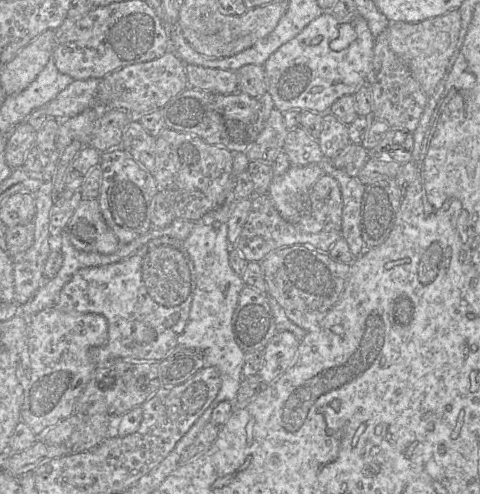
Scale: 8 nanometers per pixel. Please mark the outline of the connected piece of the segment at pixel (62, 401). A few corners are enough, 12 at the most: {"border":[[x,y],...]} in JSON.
{"border":[[100,314],[28,319],[21,421],[37,437],[75,413],[105,344]]}

